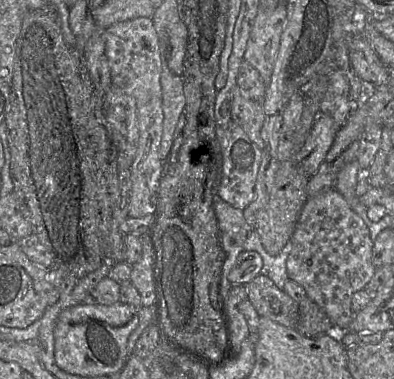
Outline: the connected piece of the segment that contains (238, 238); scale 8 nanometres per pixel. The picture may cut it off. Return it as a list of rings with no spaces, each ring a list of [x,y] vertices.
[[[217,194],[214,198],[213,208],[218,222],[219,239],[224,252],[221,274],[223,275],[223,282],[220,287],[220,295],[224,303],[227,301],[232,286],[228,280],[228,274],[238,255],[244,251],[243,244],[251,232],[251,227],[246,223],[242,210],[226,203]]]

